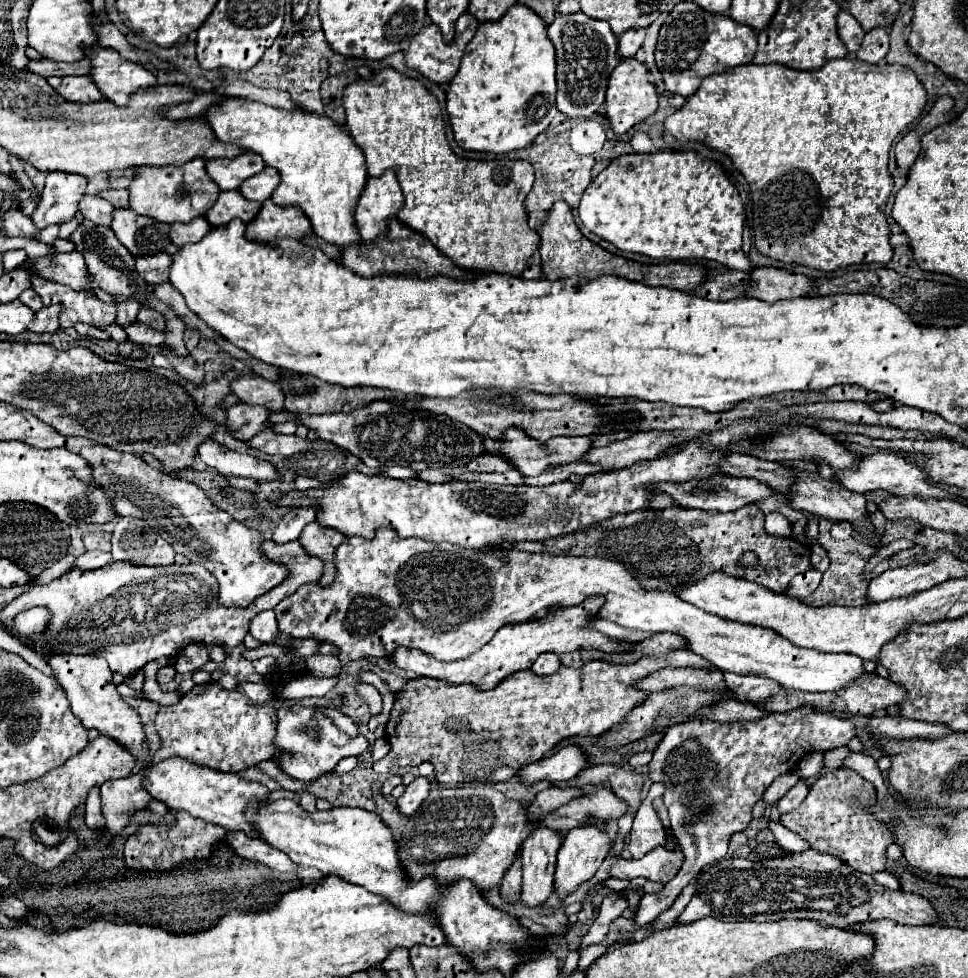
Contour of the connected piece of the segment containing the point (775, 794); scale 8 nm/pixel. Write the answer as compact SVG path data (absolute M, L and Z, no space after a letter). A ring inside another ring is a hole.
M787 772L787 776L783 776L779 782L771 784L771 788L767 788L767 792L763 794L765 802L767 802L767 804L777 802L777 800L779 800L787 790L789 790L789 786L791 786L791 784L795 784L795 782L799 782L797 772Z

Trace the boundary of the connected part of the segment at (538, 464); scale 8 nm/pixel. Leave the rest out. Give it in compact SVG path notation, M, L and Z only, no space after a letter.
M507 428L507 432L503 432L501 444L503 446L499 452L489 452L489 454L497 454L497 456L503 456L505 460L511 460L511 466L519 470L523 476L537 476L549 466L565 466L581 460L591 450L591 436L575 436L575 438L557 436L557 438L551 438L547 444L539 444L537 440L529 438L521 428Z

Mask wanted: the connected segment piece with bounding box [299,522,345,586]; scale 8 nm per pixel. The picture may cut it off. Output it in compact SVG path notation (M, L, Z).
M311 522L303 528L299 542L303 544L303 548L307 548L307 552L311 552L311 556L319 556L324 562L323 574L319 580L321 586L327 586L333 582L336 576L336 570L333 563L333 552L335 548L343 542L343 534L319 526L317 522Z

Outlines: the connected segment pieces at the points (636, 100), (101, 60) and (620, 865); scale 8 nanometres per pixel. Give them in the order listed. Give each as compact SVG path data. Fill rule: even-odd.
M635 58L621 60L609 78L605 104L607 104L607 118L615 134L625 134L635 124L653 116L657 112L657 92L655 86L649 82L649 70L645 68L645 64L637 62Z
M91 46L85 56L91 60L91 80L103 92L105 100L111 100L117 106L121 104L121 92L131 94L139 88L157 86L157 78L153 72L143 68L141 64L133 64L119 56L119 52L111 48Z
M657 846L649 854L645 854L641 860L617 858L611 874L615 878L625 878L625 880L633 880L633 878L641 876L641 878L647 878L653 882L667 884L669 880L675 878L683 860L685 860L685 856L679 846L675 846L673 850Z

